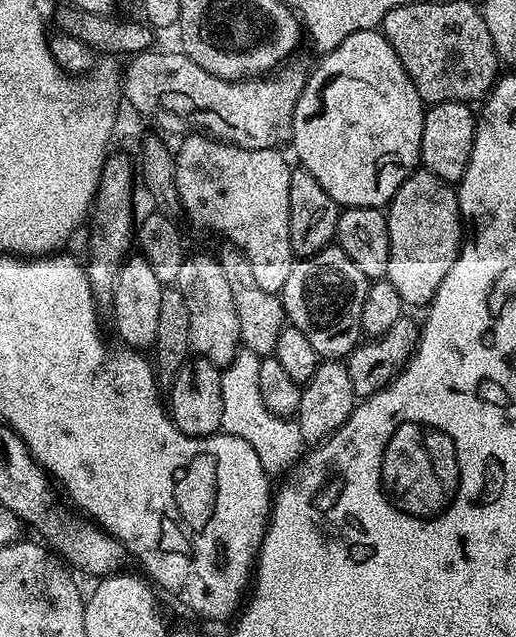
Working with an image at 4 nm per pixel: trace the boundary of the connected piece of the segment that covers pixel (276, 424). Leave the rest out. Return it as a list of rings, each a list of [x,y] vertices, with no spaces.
[[[240,349],[233,361],[221,370],[221,430],[224,434],[232,434],[249,444],[268,477],[288,473],[305,453],[305,443],[301,436],[298,421],[269,412],[265,408],[265,400],[261,400],[261,384],[257,380],[260,355],[253,351]]]

